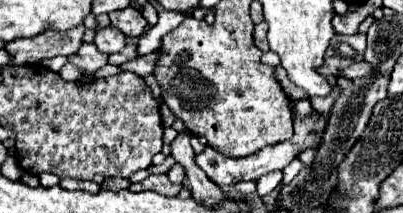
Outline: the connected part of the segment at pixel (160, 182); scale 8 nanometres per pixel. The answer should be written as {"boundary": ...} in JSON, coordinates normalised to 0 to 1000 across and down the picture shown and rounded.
{"boundary":[[[390,817],[390,826],[365,826],[355,854],[340,854],[340,892],[380,892],[400,920],[439,920],[449,901],[449,864],[419,854],[414,817]]]}

